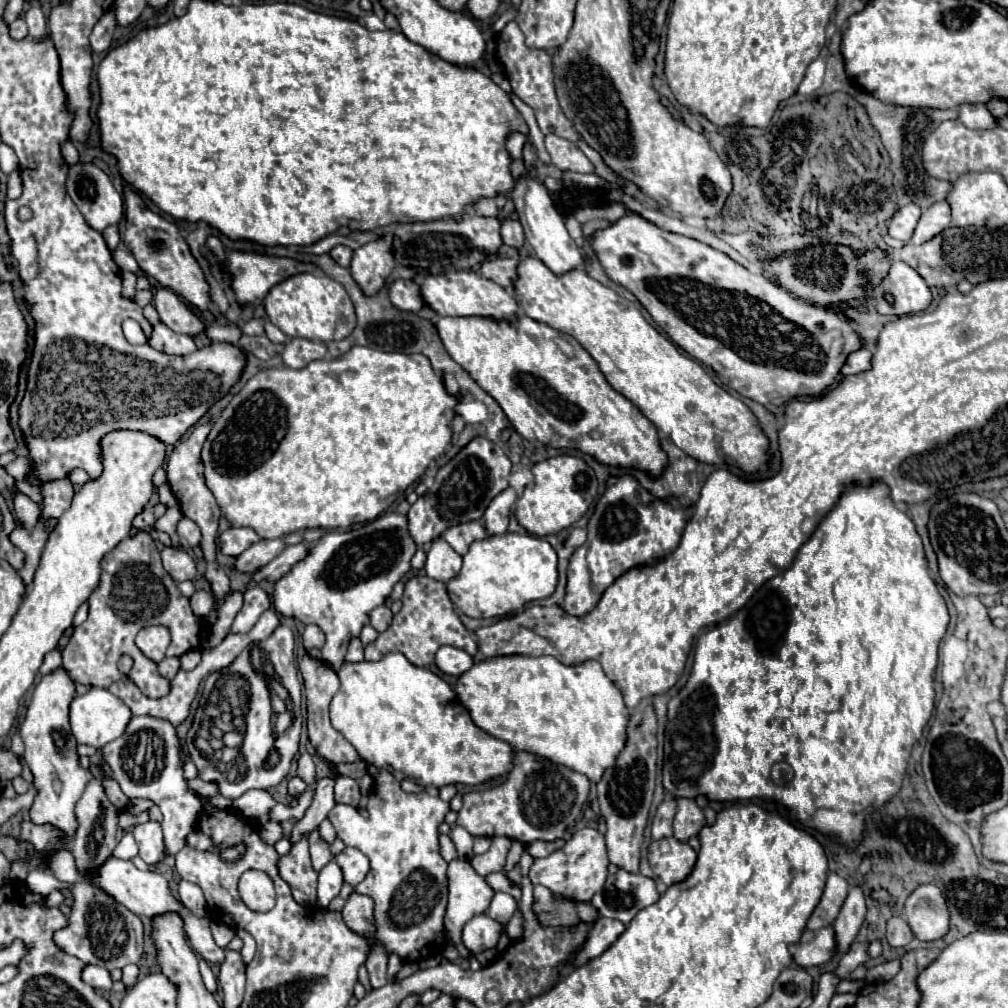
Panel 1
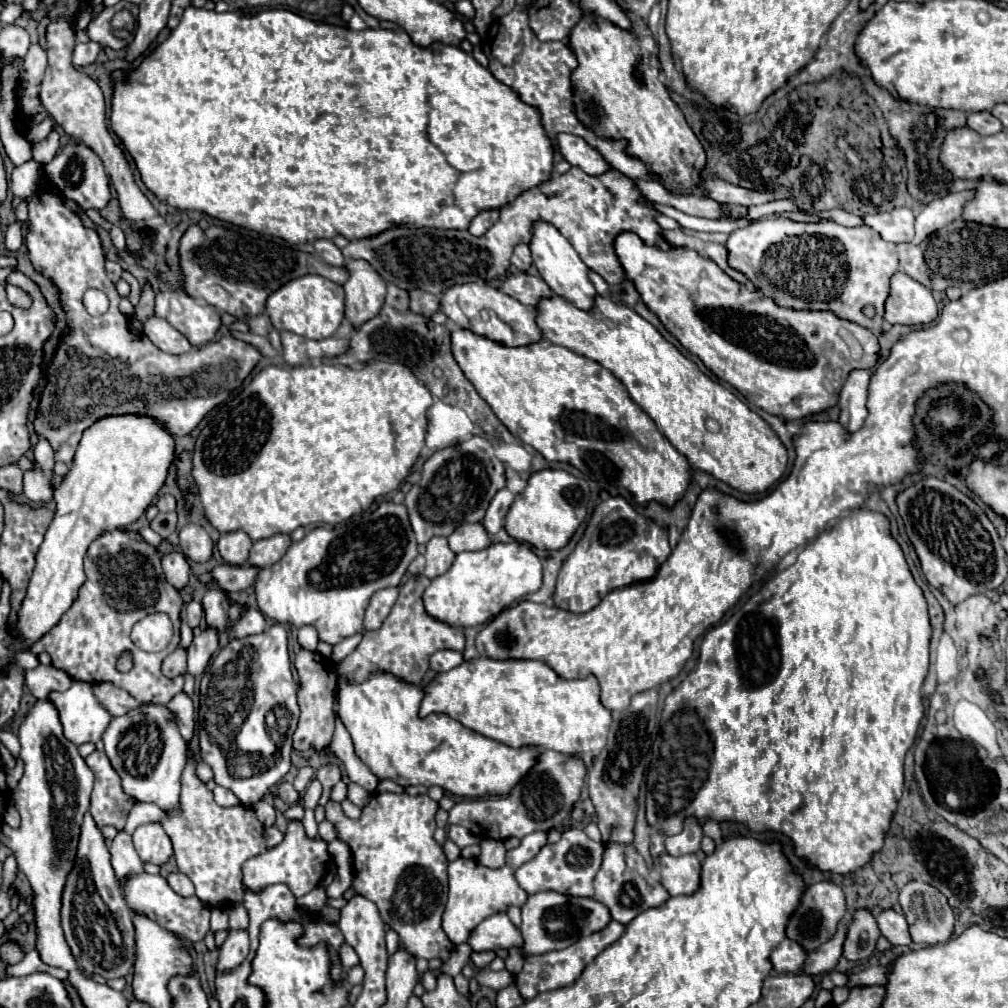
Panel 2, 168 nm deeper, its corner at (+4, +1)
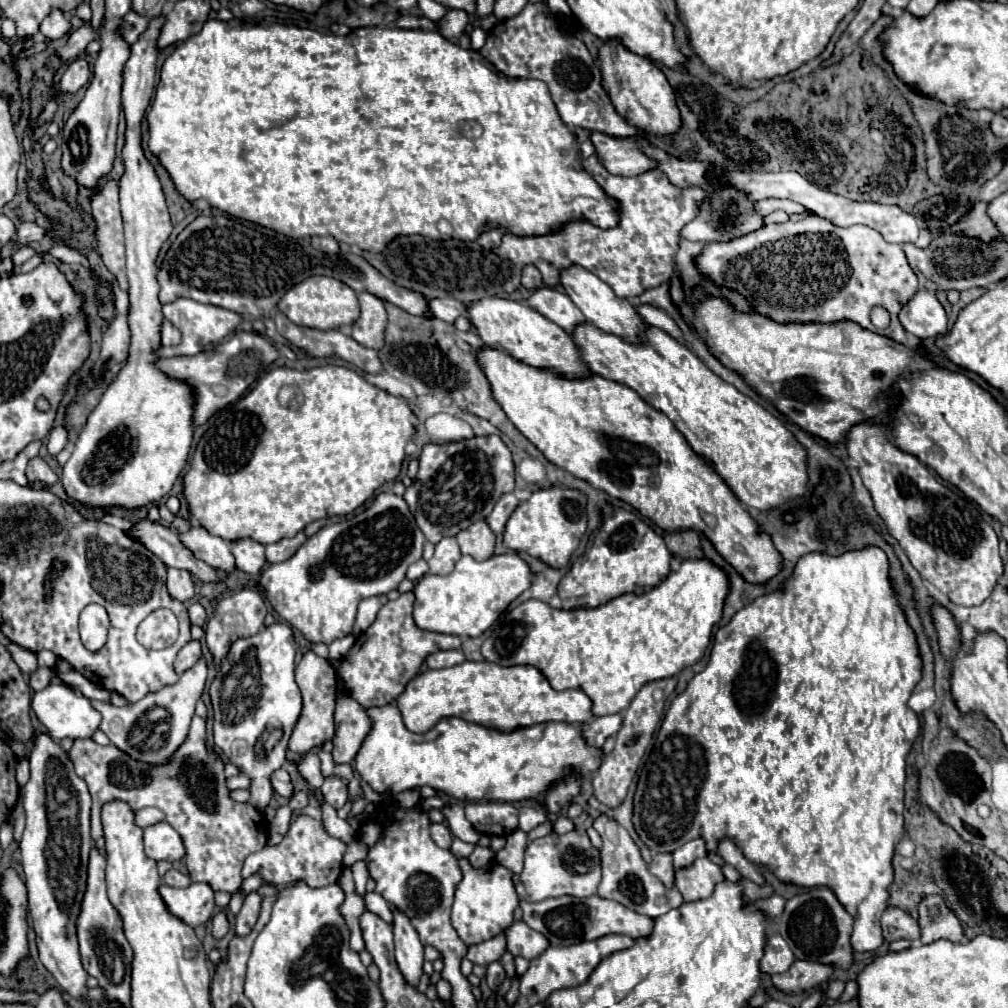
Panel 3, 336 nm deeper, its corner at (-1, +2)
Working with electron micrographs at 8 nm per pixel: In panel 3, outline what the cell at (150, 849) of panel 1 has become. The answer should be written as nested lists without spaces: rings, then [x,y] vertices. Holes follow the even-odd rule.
[[[167,821],[145,827],[143,833],[145,833],[143,839],[145,839],[147,857],[151,857],[155,861],[159,861],[159,859],[179,861],[185,857],[185,847],[183,847],[181,835]]]

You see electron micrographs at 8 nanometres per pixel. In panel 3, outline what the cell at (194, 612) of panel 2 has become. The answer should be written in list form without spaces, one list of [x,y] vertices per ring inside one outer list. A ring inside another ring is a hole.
[[[191,603],[189,605],[189,619],[191,619],[191,625],[199,625],[199,627],[205,627],[207,623],[207,613],[203,609],[201,603]]]

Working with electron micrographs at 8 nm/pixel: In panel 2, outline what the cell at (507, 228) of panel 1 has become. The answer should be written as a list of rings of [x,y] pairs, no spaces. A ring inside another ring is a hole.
[[[516,244],[514,246],[514,252],[512,252],[512,266],[516,270],[528,270],[530,264],[532,264],[532,256],[530,256],[530,248],[526,244]]]

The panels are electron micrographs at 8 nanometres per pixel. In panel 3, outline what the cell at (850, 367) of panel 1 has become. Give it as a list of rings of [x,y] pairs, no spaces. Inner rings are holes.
[[[873,421],[855,425],[845,437],[847,453],[859,465],[877,515],[899,541],[911,565],[955,605],[981,605],[1003,575],[999,539],[981,517],[979,507],[965,495],[945,487],[919,459],[899,451]]]

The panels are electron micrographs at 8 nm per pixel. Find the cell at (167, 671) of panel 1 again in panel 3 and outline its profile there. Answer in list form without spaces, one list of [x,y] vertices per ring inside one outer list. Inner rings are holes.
[[[189,641],[175,659],[175,671],[181,675],[183,671],[187,671],[189,667],[193,667],[201,657],[201,643],[199,641]]]

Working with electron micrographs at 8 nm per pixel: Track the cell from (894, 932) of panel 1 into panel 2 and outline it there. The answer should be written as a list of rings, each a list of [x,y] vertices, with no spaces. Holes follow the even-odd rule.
[[[884,910],[876,920],[878,920],[878,928],[880,928],[882,936],[890,944],[898,946],[898,944],[910,944],[912,942],[904,914],[898,914],[894,910]]]

